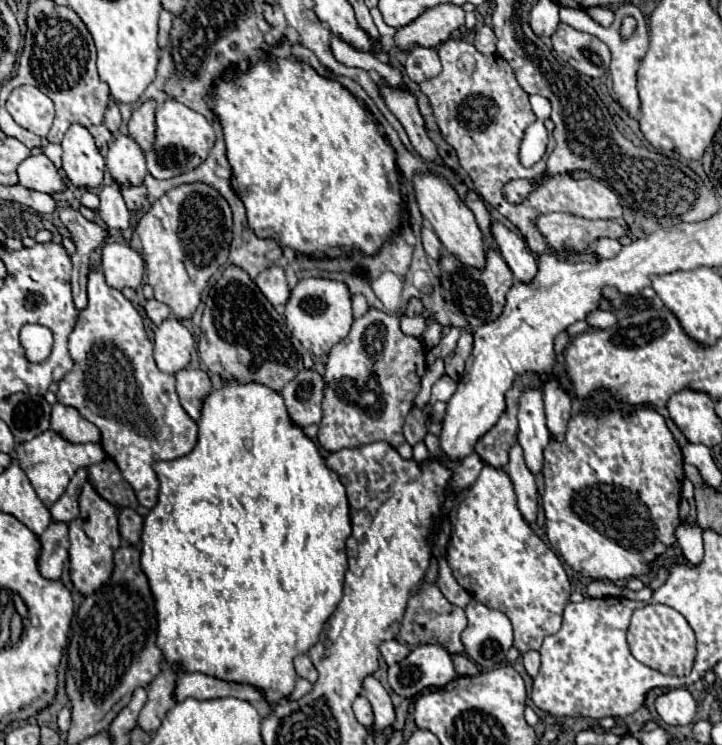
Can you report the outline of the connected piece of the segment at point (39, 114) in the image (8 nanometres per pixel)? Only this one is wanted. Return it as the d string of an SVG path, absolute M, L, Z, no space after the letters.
M36 86L14 88L6 100L6 109L21 127L46 138L54 120L54 106Z

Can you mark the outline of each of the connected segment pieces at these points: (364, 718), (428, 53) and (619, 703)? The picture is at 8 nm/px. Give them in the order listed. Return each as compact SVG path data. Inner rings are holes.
M358 696L358 698L354 700L352 708L354 708L356 720L358 720L360 724L364 724L366 728L370 728L370 726L372 726L372 720L374 720L374 716L372 716L372 706L370 706L370 702L368 702L368 700L364 698L364 696Z
M416 46L414 50L408 52L408 60L406 60L406 76L420 84L428 78L434 78L436 74L440 74L442 70L442 64L440 64L440 58L436 54L436 50L432 48L422 48L422 46Z
M586 598L580 604L570 602L564 610L562 628L554 636L546 636L540 648L542 666L532 686L532 700L538 708L552 716L604 716L626 718L642 704L650 688L678 688L684 678L666 676L652 668L642 668L626 644L626 630L634 610L642 608L638 600L626 598Z

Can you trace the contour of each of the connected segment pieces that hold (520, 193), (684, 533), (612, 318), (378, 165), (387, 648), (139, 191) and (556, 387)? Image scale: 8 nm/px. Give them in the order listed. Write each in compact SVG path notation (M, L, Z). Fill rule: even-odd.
M512 180L512 182L508 182L504 186L504 194L506 194L508 202L520 204L528 196L528 192L532 192L532 188L534 188L534 182L528 182L528 180Z
M682 524L678 530L676 530L676 540L686 556L688 562L692 564L700 564L702 562L702 556L704 556L704 550L702 550L702 530L696 526L696 524Z
M596 310L596 314L588 314L586 322L590 324L590 328L610 328L616 324L616 314L612 310Z
M266 58L252 64L242 76L218 80L210 98L224 130L236 192L246 206L248 226L258 238L272 238L310 258L342 246L372 256L398 232L402 192L396 152L380 136L374 120L366 116L366 108L344 86L318 76L296 58Z
M386 640L386 642L382 642L380 652L382 652L382 656L384 656L384 660L386 660L388 666L392 666L396 662L402 662L408 656L408 648L404 644L400 644L398 640Z
M130 186L130 188L122 190L128 210L142 210L146 204L146 194L148 194L146 186Z
M558 382L544 386L544 414L546 426L554 440L564 440L564 430L570 420L570 396Z

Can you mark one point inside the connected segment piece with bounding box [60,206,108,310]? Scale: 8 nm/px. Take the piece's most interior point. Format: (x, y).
(87, 236)

